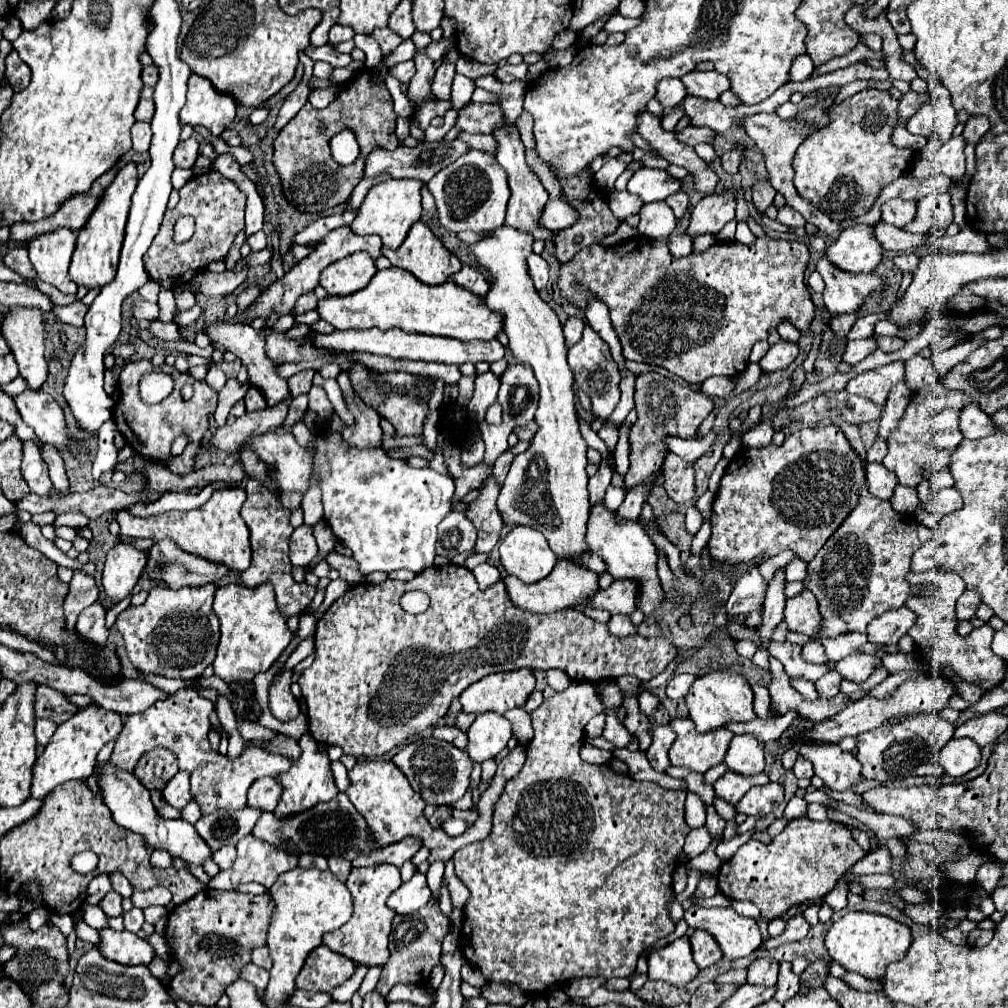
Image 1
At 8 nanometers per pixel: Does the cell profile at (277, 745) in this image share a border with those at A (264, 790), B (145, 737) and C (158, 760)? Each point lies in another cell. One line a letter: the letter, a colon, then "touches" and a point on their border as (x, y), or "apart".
A: apart
B: touches (269, 753)
C: apart

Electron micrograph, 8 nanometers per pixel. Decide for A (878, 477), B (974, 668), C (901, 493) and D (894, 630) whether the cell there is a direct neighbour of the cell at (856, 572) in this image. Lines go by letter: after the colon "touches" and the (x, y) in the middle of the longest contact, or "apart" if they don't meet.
A: touches (874, 496)
B: touches (906, 579)
C: touches (897, 511)
D: touches (882, 614)

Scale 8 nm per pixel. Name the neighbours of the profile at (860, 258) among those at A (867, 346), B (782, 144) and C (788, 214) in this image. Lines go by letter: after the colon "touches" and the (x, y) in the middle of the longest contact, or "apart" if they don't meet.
A: apart
B: touches (836, 238)
C: apart

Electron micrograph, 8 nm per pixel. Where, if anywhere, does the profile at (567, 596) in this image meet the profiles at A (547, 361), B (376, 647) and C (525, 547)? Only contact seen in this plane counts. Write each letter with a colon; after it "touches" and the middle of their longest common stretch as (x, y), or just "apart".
A: touches (570, 561)
B: touches (532, 611)
C: touches (533, 581)

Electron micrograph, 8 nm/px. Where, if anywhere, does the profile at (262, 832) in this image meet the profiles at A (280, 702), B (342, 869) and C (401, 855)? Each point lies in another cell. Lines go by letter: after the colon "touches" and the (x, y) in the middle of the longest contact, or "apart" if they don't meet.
A: apart
B: touches (341, 855)
C: touches (363, 853)

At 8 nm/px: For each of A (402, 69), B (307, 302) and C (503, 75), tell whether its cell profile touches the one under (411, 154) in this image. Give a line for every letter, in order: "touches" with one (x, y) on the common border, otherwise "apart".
A: apart
B: apart
C: apart

